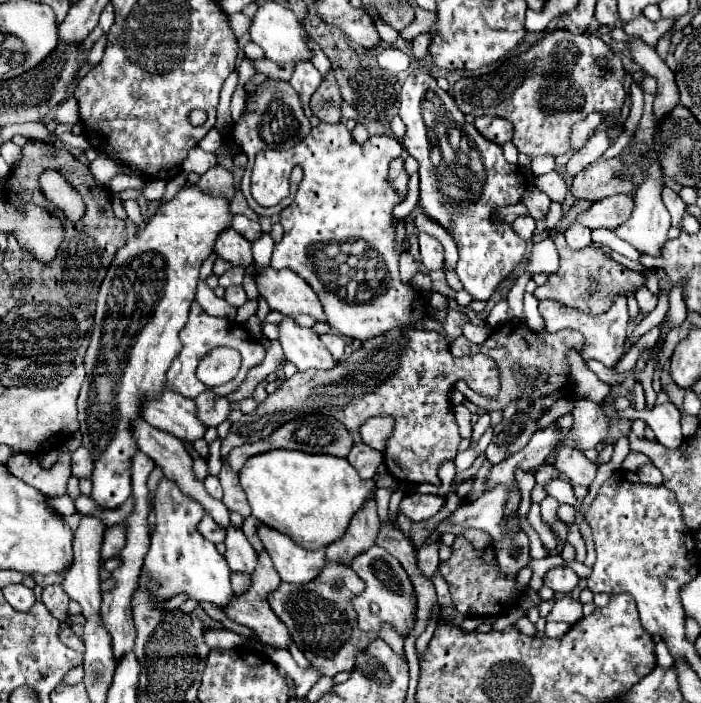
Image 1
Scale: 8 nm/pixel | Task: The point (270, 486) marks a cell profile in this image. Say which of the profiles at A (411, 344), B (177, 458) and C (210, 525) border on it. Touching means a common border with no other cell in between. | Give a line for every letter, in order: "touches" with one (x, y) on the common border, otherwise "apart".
A: touches (244, 494)
B: apart
C: apart

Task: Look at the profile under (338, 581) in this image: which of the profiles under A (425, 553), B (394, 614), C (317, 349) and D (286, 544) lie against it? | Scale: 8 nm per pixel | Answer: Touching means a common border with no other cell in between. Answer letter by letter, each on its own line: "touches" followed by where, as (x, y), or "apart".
A: apart
B: touches (356, 619)
C: apart
D: touches (305, 582)

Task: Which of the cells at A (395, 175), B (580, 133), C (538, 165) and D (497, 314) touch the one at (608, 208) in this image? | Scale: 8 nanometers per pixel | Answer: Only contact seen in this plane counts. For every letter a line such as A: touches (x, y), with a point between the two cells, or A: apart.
A: apart
B: apart
C: apart
D: apart

